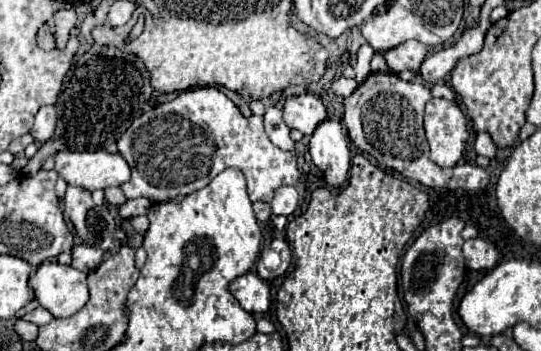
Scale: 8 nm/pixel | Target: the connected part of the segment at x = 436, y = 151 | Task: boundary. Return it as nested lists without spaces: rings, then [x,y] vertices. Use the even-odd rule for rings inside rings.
[[[433,97],[426,104],[423,120],[432,161],[440,167],[454,167],[470,137],[468,119],[457,102]]]

